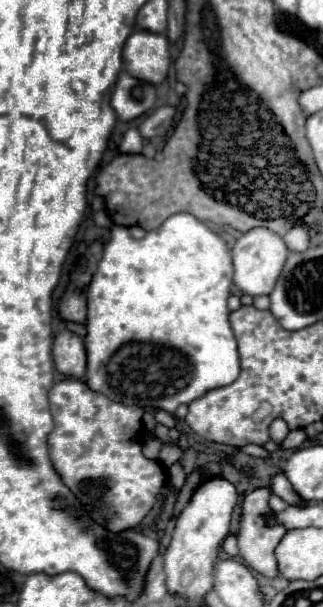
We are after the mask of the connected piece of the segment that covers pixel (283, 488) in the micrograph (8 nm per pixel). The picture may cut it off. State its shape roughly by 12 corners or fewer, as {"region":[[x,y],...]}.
{"region":[[282,474],[272,476],[272,490],[286,504],[304,506],[306,502],[292,490]]}

